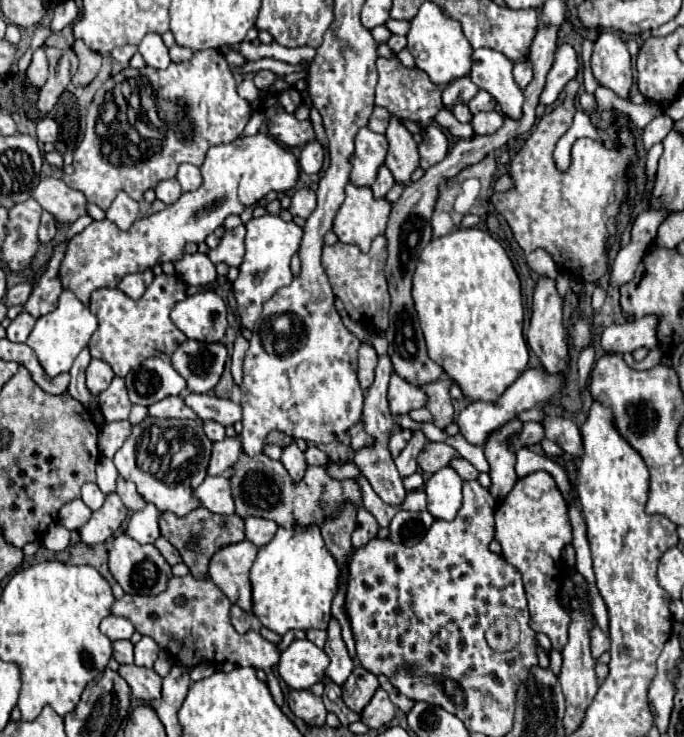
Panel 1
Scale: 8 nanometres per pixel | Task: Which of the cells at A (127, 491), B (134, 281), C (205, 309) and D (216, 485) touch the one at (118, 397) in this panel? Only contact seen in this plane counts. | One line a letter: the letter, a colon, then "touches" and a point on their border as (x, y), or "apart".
A: apart
B: apart
C: apart
D: apart

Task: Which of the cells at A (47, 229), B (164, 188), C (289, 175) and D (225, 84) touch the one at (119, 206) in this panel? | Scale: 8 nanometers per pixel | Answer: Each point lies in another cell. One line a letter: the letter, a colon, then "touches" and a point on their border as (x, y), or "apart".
A: apart
B: apart
C: touches (118, 226)
D: touches (126, 194)

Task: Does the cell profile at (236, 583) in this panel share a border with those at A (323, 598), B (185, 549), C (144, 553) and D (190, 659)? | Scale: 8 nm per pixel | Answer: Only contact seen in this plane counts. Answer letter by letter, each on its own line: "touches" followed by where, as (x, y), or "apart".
A: touches (250, 581)
B: touches (218, 550)
C: apart
D: touches (220, 590)

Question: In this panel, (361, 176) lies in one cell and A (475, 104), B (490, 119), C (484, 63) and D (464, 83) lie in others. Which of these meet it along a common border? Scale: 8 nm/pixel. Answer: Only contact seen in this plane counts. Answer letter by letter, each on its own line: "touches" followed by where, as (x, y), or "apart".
A: apart
B: apart
C: apart
D: apart

